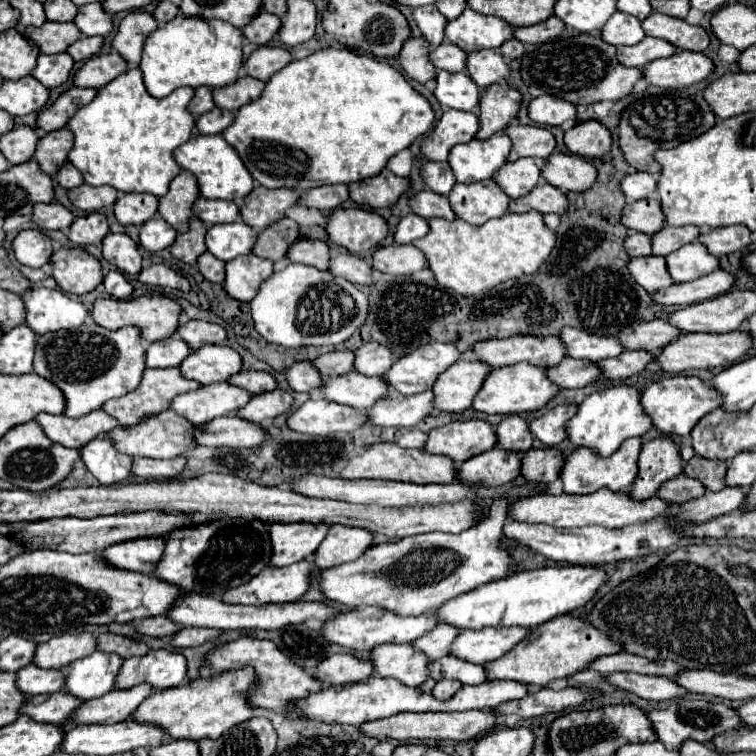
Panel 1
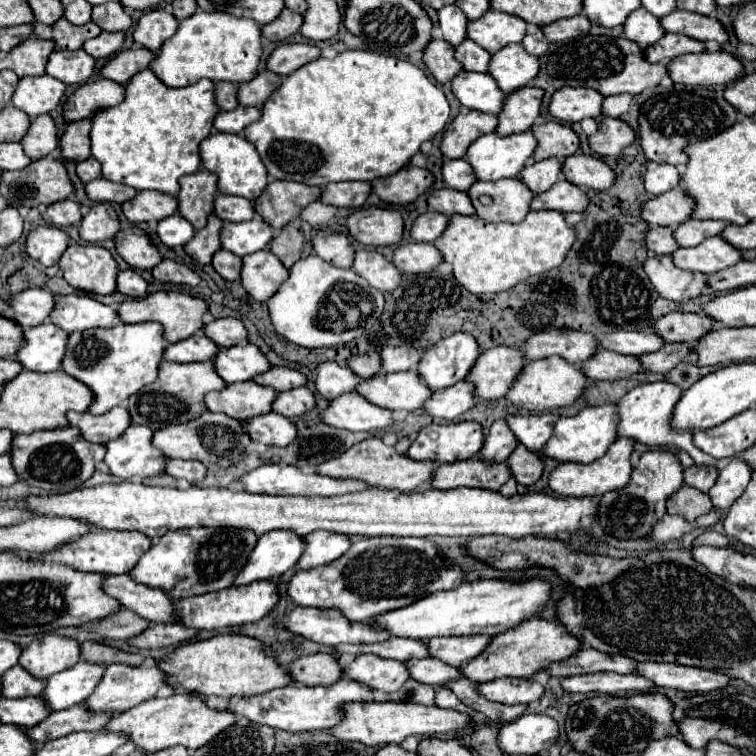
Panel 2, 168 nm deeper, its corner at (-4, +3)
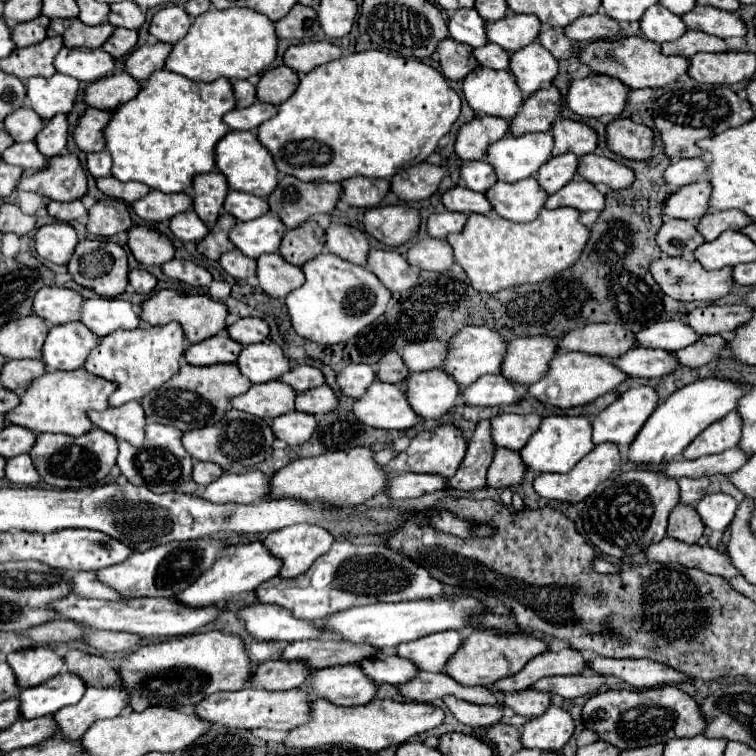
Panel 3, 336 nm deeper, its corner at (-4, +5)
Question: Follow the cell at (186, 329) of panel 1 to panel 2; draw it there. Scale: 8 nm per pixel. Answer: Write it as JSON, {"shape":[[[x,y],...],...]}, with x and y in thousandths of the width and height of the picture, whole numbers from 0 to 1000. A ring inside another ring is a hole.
{"shape":[[[292,421],[274,426],[269,431],[269,442],[292,460],[306,460],[319,452],[327,452],[327,437],[321,426],[313,421]]]}

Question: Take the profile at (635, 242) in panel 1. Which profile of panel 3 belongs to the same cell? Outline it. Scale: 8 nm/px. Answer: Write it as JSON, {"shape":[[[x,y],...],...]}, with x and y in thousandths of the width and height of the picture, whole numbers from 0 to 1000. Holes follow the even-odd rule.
{"shape":[[[882,291],[869,310],[869,323],[882,339],[917,339],[930,320],[922,299],[911,291]]]}

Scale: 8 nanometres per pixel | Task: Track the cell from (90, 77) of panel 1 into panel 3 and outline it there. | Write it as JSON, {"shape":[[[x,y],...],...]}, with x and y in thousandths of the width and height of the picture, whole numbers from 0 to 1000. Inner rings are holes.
{"shape":[[[208,56],[208,58],[192,58],[187,63],[181,63],[171,77],[168,77],[168,95],[189,108],[194,106],[205,93],[213,93],[218,87],[221,74],[226,71],[229,61],[218,58],[218,56]]]}

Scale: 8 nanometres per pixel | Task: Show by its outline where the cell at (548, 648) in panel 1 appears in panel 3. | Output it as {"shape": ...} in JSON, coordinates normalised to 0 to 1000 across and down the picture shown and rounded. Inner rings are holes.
{"shape":[[[626,833],[594,870],[586,889],[612,907],[649,907],[657,899],[687,889],[702,870],[721,860],[726,860],[726,852],[718,852],[718,847],[708,847],[705,841],[660,841],[652,836]]]}

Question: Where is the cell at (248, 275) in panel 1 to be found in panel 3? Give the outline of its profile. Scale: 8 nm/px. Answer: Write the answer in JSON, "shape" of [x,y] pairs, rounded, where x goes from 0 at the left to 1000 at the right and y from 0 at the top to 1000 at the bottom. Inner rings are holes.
{"shape":[[[353,336],[340,344],[343,378],[364,394],[377,394],[385,384],[403,373],[403,362],[396,352],[382,349],[372,336]]]}

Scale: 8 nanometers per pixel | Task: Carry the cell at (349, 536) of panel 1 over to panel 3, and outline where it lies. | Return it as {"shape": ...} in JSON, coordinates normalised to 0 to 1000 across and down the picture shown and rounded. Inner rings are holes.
{"shape":[[[390,693],[356,704],[348,712],[348,722],[372,741],[369,765],[390,765],[406,757],[406,751],[438,725],[440,714],[427,696]]]}

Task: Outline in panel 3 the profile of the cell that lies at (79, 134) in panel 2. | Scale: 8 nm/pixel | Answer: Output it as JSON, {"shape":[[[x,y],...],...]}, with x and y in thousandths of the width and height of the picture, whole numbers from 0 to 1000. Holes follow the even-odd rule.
{"shape":[[[118,143],[112,153],[104,159],[99,169],[99,190],[110,201],[131,201],[139,198],[139,180],[136,172],[147,159],[147,148]]]}

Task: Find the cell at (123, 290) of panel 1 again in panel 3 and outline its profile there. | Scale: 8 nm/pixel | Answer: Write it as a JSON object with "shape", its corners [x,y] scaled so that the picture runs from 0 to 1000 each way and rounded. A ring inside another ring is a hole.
{"shape":[[[181,354],[181,357],[173,357],[171,360],[171,376],[179,381],[179,386],[184,389],[200,389],[202,381],[208,378],[208,368],[202,362],[197,362],[194,357],[189,354]]]}

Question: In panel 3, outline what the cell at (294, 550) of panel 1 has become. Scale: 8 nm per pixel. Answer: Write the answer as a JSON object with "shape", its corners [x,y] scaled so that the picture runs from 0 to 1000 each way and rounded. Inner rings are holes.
{"shape":[[[345,717],[319,720],[313,725],[298,728],[295,735],[290,741],[284,741],[284,746],[276,754],[271,754],[261,767],[255,767],[242,783],[226,788],[226,794],[231,794],[242,802],[250,802],[250,804],[271,804],[271,802],[282,802],[282,799],[295,799],[295,796],[308,794],[319,783],[337,780],[343,772],[366,762],[366,757],[369,757],[369,741],[364,741],[364,735],[358,735],[348,725]]]}

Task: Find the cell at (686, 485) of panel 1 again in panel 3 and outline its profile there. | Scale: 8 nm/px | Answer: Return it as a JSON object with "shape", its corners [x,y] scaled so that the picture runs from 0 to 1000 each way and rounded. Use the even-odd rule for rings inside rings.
{"shape":[[[896,667],[885,683],[882,709],[909,720],[922,720],[930,709],[930,690],[925,688],[919,672],[903,672],[903,667]]]}

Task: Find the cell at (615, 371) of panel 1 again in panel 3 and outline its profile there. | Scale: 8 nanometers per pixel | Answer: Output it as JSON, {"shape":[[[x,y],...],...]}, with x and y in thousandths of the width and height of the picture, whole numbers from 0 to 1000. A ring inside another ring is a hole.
{"shape":[[[951,442],[927,444],[919,455],[914,455],[914,460],[903,460],[903,463],[893,466],[893,471],[903,484],[927,487],[927,484],[938,481],[940,476],[946,476],[959,460],[962,460],[962,450],[956,444],[951,444]]]}

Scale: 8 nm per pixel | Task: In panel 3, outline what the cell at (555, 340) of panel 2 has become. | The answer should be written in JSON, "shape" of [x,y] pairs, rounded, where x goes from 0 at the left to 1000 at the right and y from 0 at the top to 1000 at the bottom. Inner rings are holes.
{"shape":[[[813,426],[776,429],[771,434],[755,437],[755,442],[739,450],[742,463],[782,466],[803,474],[819,474],[837,458],[840,458],[840,442],[829,437],[824,429]]]}

